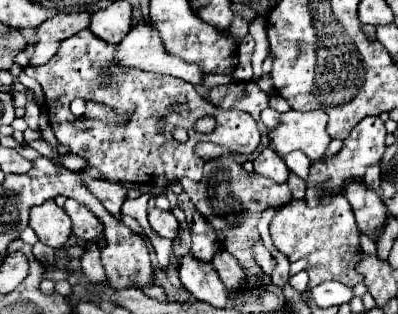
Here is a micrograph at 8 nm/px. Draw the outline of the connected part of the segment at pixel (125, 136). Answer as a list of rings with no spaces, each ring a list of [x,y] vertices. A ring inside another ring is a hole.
[[[82,30],[60,42],[58,52],[52,60],[40,68],[26,68],[24,72],[38,80],[44,90],[46,108],[50,116],[50,126],[58,142],[70,146],[70,152],[88,160],[88,174],[94,178],[104,178],[108,182],[134,182],[134,184],[170,184],[182,176],[194,182],[202,180],[204,160],[194,156],[194,144],[200,140],[228,146],[234,154],[252,154],[260,142],[260,132],[250,114],[240,110],[222,110],[212,102],[204,100],[192,84],[164,74],[146,74],[140,70],[120,70],[110,66],[114,46],[90,36],[90,30]],[[74,98],[94,100],[116,108],[124,114],[128,108],[136,106],[136,112],[128,116],[128,122],[116,128],[96,128],[96,124],[76,124],[76,116],[70,112],[70,102]],[[200,116],[214,116],[216,130],[212,134],[194,132],[194,122]],[[166,118],[164,132],[156,132],[156,120]],[[184,128],[188,132],[186,142],[174,140],[174,130]]]

